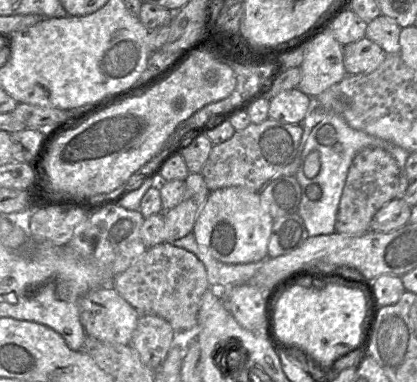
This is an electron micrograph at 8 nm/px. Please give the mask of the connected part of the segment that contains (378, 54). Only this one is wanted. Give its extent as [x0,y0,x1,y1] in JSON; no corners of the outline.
[343,37,386,74]

